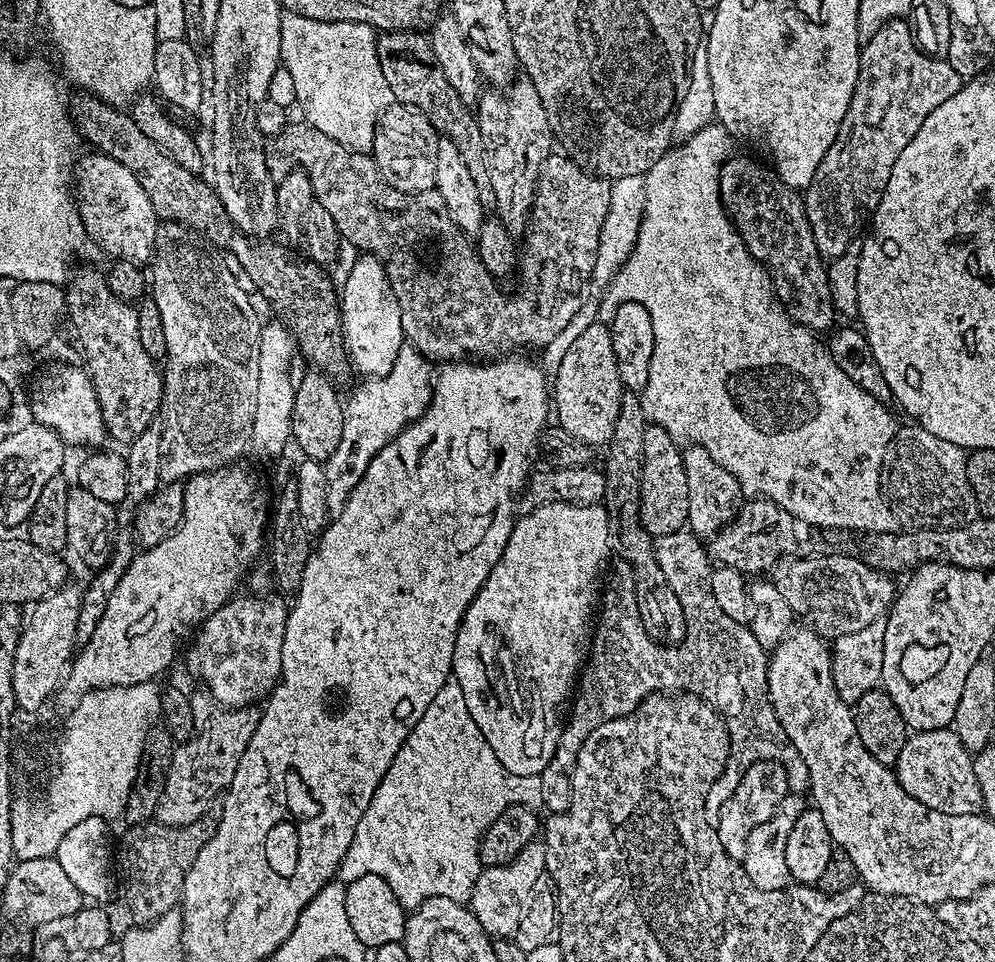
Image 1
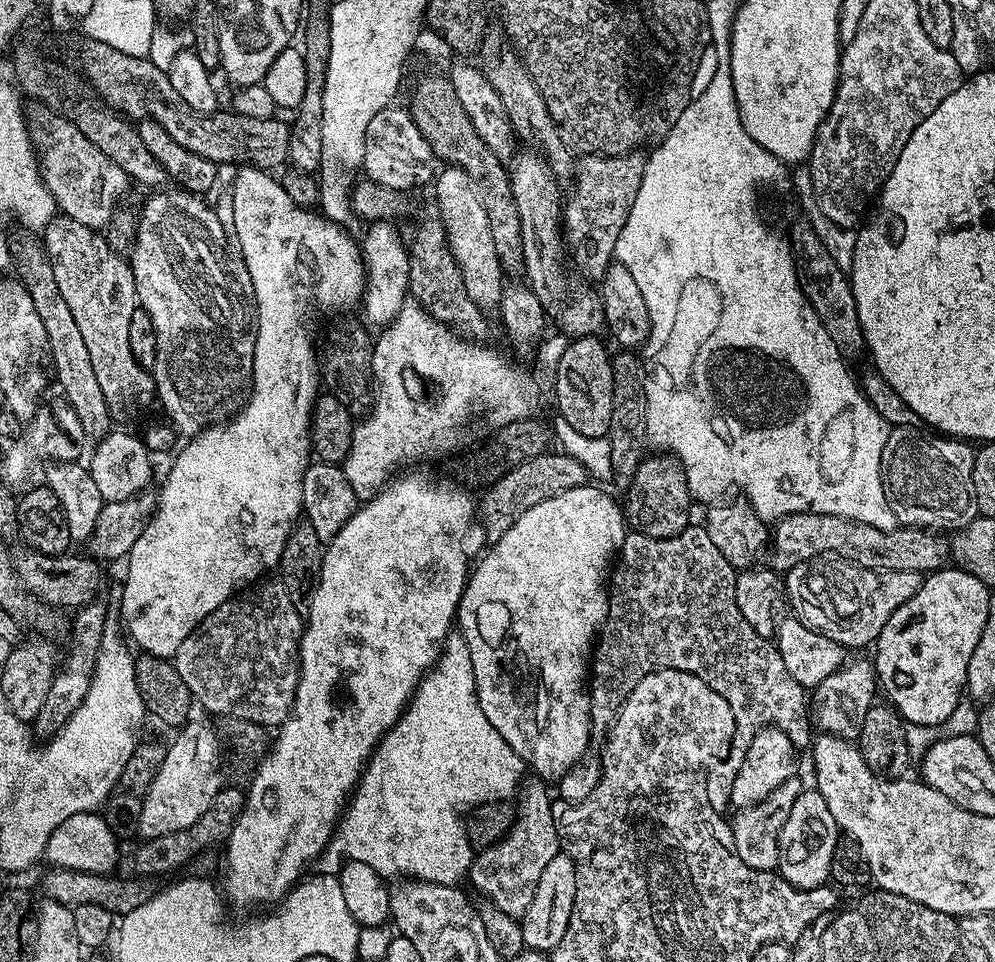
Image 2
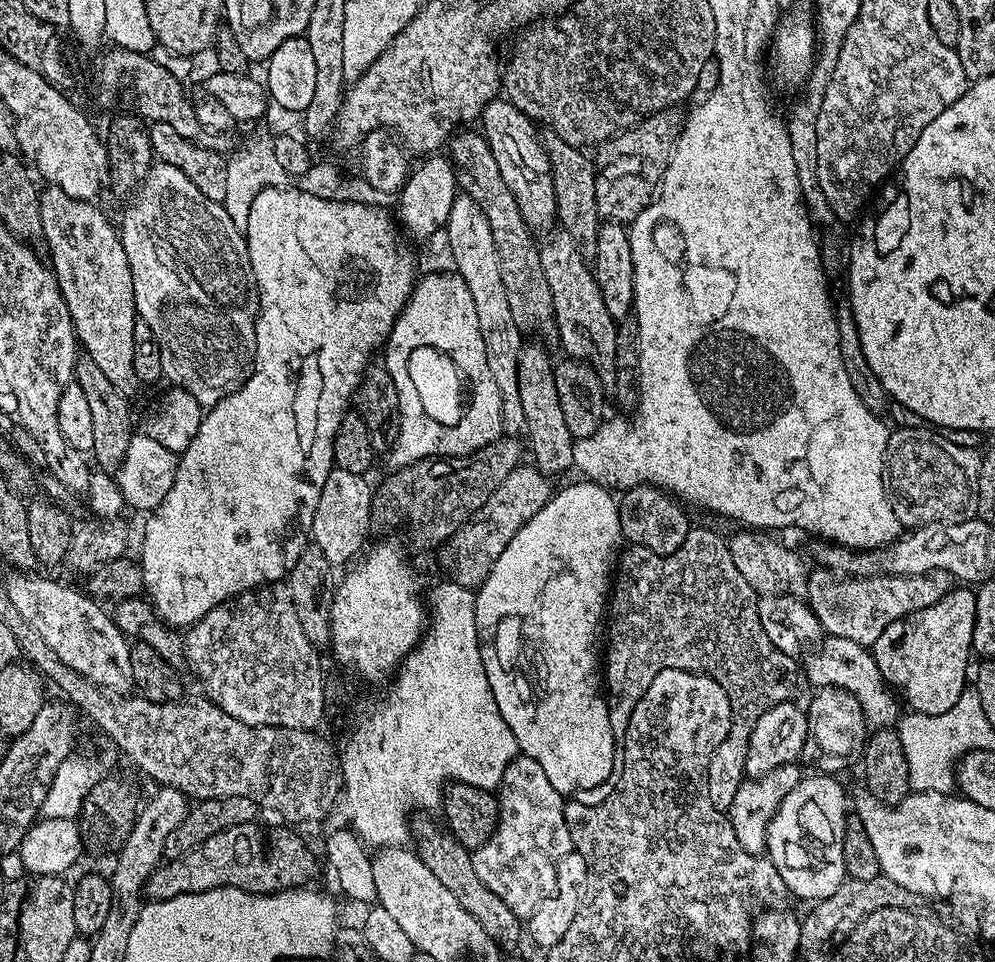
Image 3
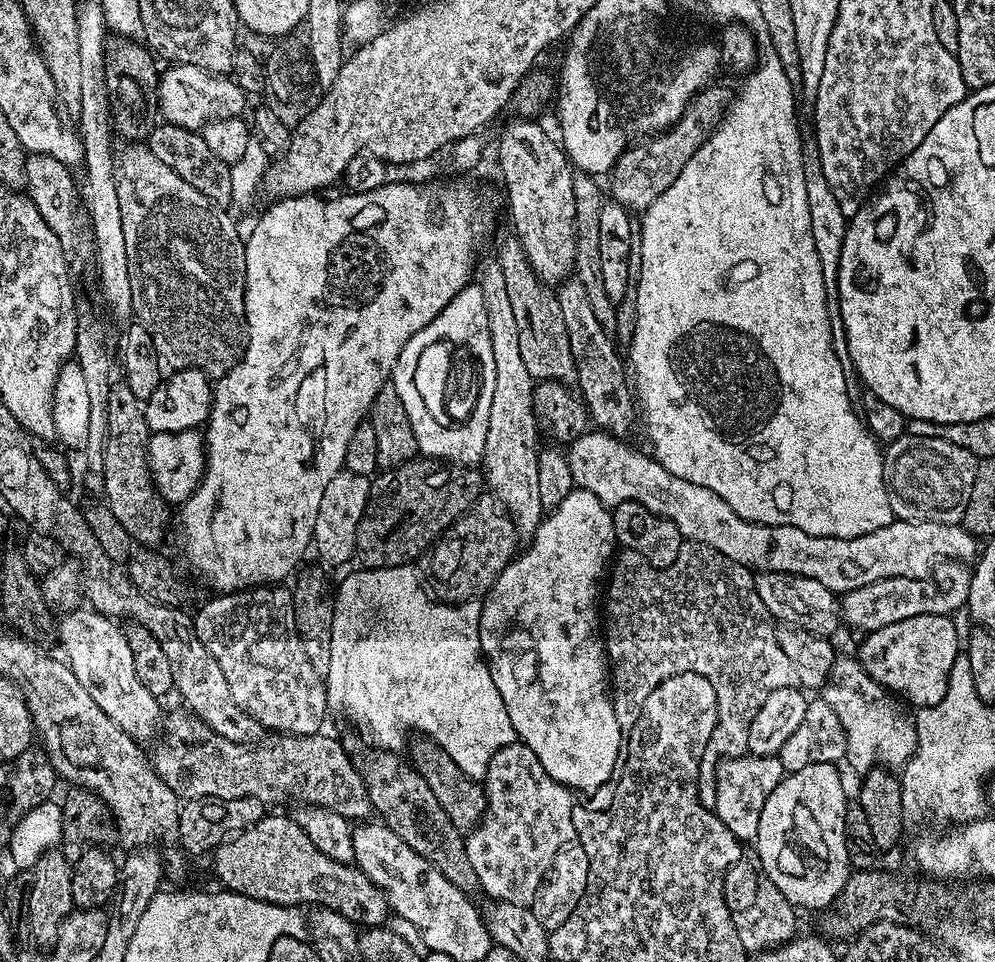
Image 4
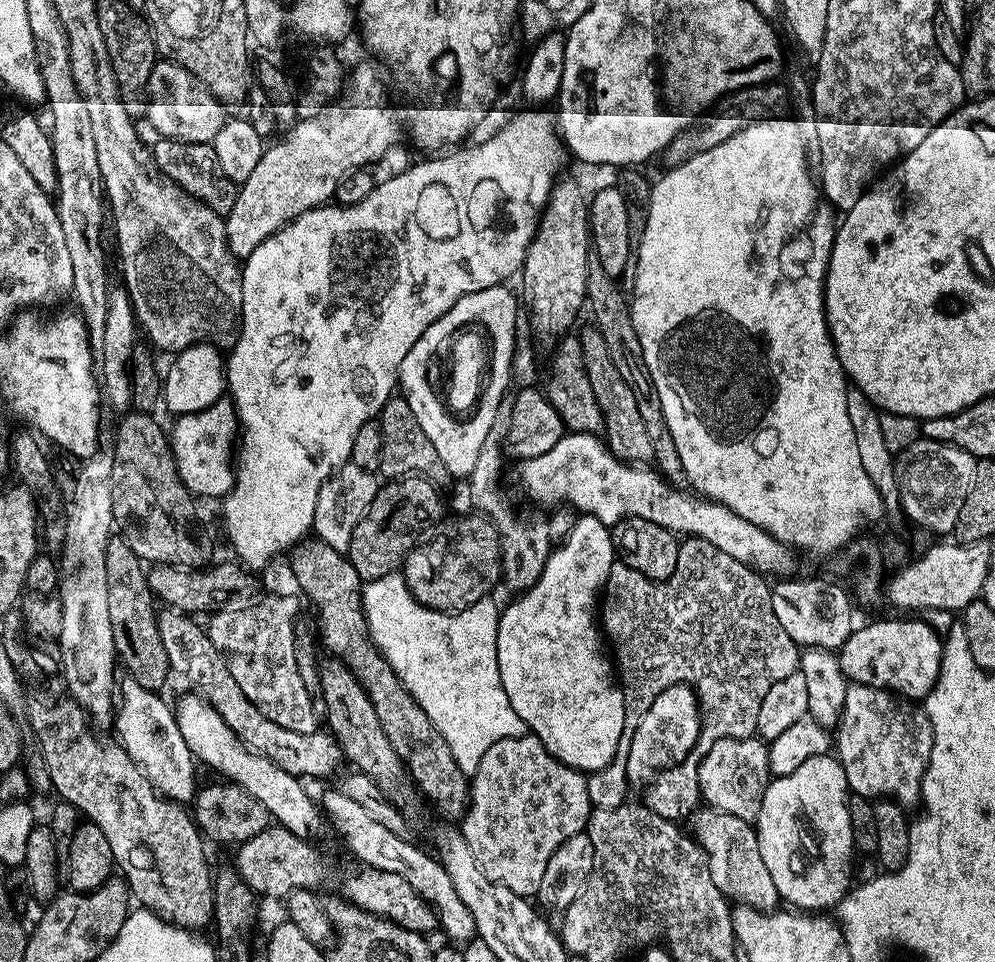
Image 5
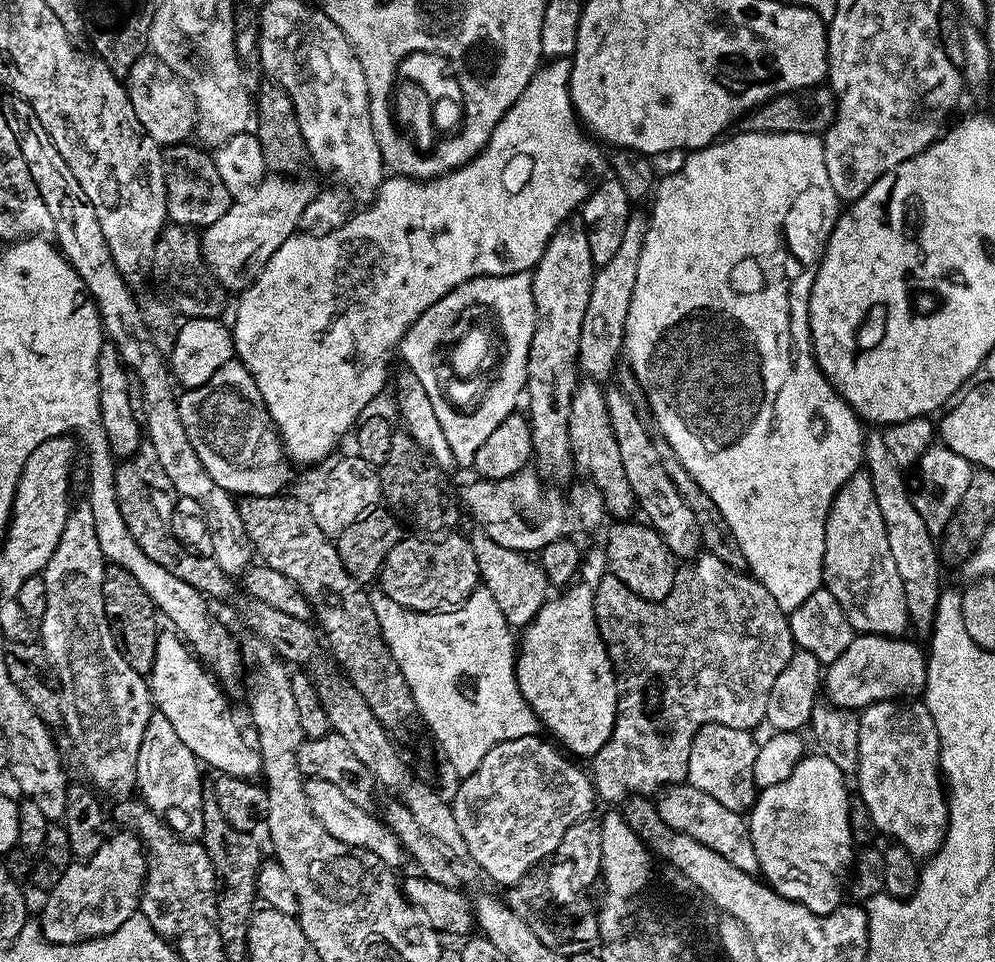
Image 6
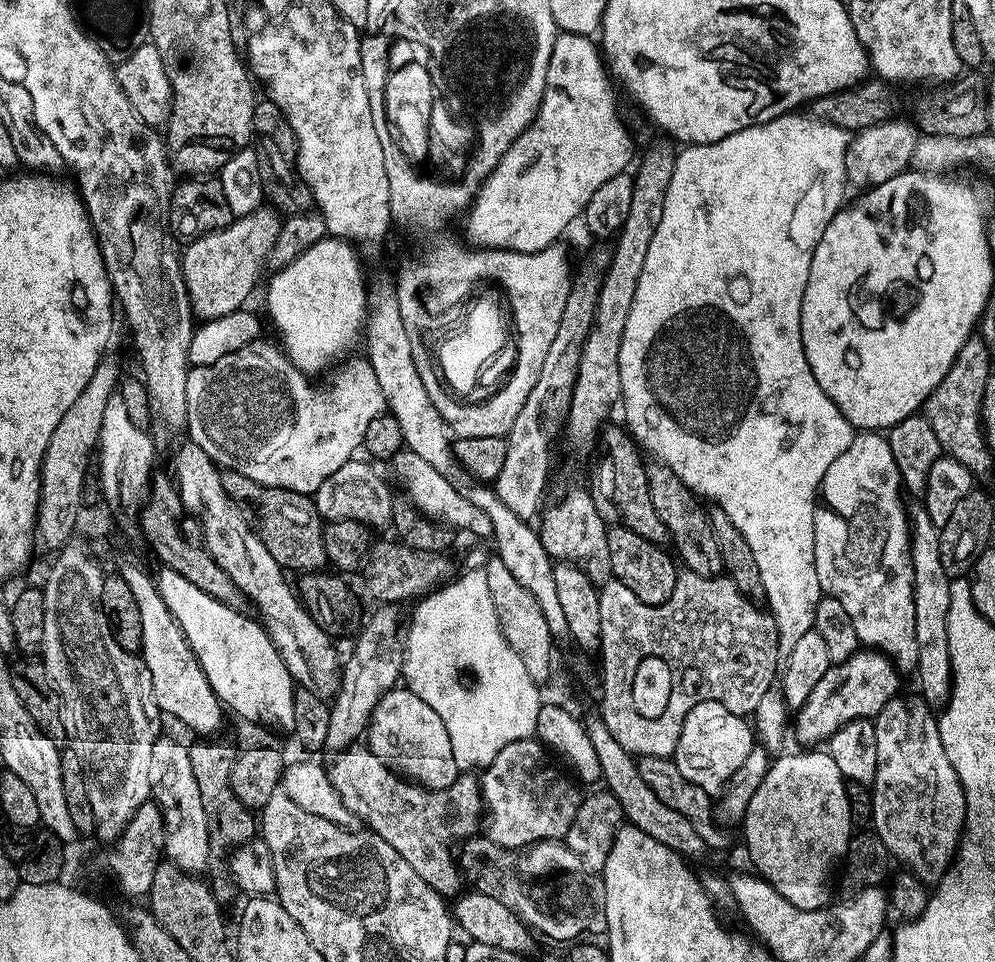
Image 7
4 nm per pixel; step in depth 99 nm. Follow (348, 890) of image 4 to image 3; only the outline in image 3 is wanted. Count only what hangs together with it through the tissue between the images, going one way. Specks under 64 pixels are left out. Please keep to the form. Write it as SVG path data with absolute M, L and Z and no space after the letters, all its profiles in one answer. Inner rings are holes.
M257 825L230 826L194 846L186 854L173 856L156 865L144 884L143 895L149 901L178 898L178 894L205 892L215 888L237 888L247 892L267 894L282 892L285 888L304 886L316 872L312 852L292 832L276 832L269 838L272 849L268 856L260 845Z

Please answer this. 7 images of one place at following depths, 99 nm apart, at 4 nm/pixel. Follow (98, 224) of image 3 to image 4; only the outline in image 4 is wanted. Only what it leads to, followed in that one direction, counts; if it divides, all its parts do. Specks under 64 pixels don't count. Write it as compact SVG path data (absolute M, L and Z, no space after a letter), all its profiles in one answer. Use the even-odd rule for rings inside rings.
M31 153L26 156L26 178L25 191L30 200L35 204L46 224L57 235L59 244L67 255L82 256L91 255L94 250L92 241L92 231L90 229L87 217L85 216L80 190L78 192L73 172L69 165L58 161L50 155L38 155Z

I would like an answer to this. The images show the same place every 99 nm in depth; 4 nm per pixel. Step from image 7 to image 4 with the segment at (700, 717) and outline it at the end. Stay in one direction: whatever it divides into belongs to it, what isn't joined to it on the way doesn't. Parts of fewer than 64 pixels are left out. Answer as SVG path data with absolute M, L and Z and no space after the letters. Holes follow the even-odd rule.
M745 754L721 760L716 768L716 817L733 832L741 842L755 841L758 834L758 818L762 818L762 806L766 798L784 780L786 773L779 755L753 756Z

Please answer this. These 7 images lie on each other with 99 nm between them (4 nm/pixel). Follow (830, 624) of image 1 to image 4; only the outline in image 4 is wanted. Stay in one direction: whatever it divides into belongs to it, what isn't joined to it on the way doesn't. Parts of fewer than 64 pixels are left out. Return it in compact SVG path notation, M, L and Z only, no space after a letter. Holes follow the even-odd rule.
M945 560L933 567L930 578L882 578L878 582L870 582L870 586L862 586L858 590L843 593L840 600L840 611L845 625L861 628L867 634L874 630L882 630L882 626L894 626L894 622L902 622L902 618L918 618L938 614L952 616L963 609L968 602L972 574L967 563L958 560Z

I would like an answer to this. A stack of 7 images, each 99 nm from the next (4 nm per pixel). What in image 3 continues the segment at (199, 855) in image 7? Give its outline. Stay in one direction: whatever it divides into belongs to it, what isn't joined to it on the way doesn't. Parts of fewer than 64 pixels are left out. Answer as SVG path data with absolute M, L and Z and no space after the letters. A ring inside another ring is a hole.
M15 570L8 574L8 577L3 577L2 583L22 614L22 622L28 623L46 641L46 646L58 654L61 662L84 679L93 680L113 693L124 694L133 687L129 637L112 621L107 611L104 613L100 609L103 607L97 601L81 589L80 593L76 588L67 588L39 574L21 574Z

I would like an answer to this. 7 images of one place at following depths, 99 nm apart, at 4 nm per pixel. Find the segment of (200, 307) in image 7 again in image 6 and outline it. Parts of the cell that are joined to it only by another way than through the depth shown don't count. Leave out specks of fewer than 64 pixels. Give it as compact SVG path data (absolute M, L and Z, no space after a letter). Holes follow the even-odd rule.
M268 174L260 181L260 185L253 188L246 196L241 196L208 228L203 229L200 236L200 249L204 255L204 261L209 270L214 274L214 278L229 293L239 294L248 288L256 280L256 276L270 258L291 236L297 235L302 218L302 210L310 206L310 202L315 198L318 188L308 180L296 180L300 178L289 178L284 174Z

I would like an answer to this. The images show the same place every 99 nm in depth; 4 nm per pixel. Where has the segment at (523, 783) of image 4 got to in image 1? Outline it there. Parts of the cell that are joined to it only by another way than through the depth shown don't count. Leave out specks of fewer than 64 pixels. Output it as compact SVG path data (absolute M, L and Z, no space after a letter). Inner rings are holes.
M533 842L523 848L510 862L498 866L481 867L470 907L482 930L492 938L512 938L524 922L528 905L546 876L546 850L543 843Z

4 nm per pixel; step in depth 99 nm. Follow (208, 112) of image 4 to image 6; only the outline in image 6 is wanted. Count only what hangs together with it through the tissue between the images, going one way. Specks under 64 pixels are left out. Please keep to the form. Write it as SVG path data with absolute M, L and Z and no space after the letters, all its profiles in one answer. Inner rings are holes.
M145 54L130 66L126 77L126 87L130 106L134 106L134 114L138 114L138 122L144 128L144 135L154 138L161 146L183 144L195 133L198 113L192 94L176 77L174 70L166 66L157 56Z

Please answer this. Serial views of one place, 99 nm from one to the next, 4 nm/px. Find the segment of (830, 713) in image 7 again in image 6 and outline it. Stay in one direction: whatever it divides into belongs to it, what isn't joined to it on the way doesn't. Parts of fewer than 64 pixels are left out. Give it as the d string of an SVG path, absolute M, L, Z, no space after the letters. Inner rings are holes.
M856 634L853 635L850 646L846 646L846 650L842 650L842 654L838 654L838 658L834 663L827 665L826 671L822 676L822 688L826 693L828 691L827 699L831 703L838 705L840 708L851 708L853 710L863 710L869 708L871 704L877 704L879 700L894 700L897 698L916 698L921 695L926 686L926 674L928 673L928 658L923 647L920 648L914 641L909 638L901 638L899 636L877 636L875 634Z

